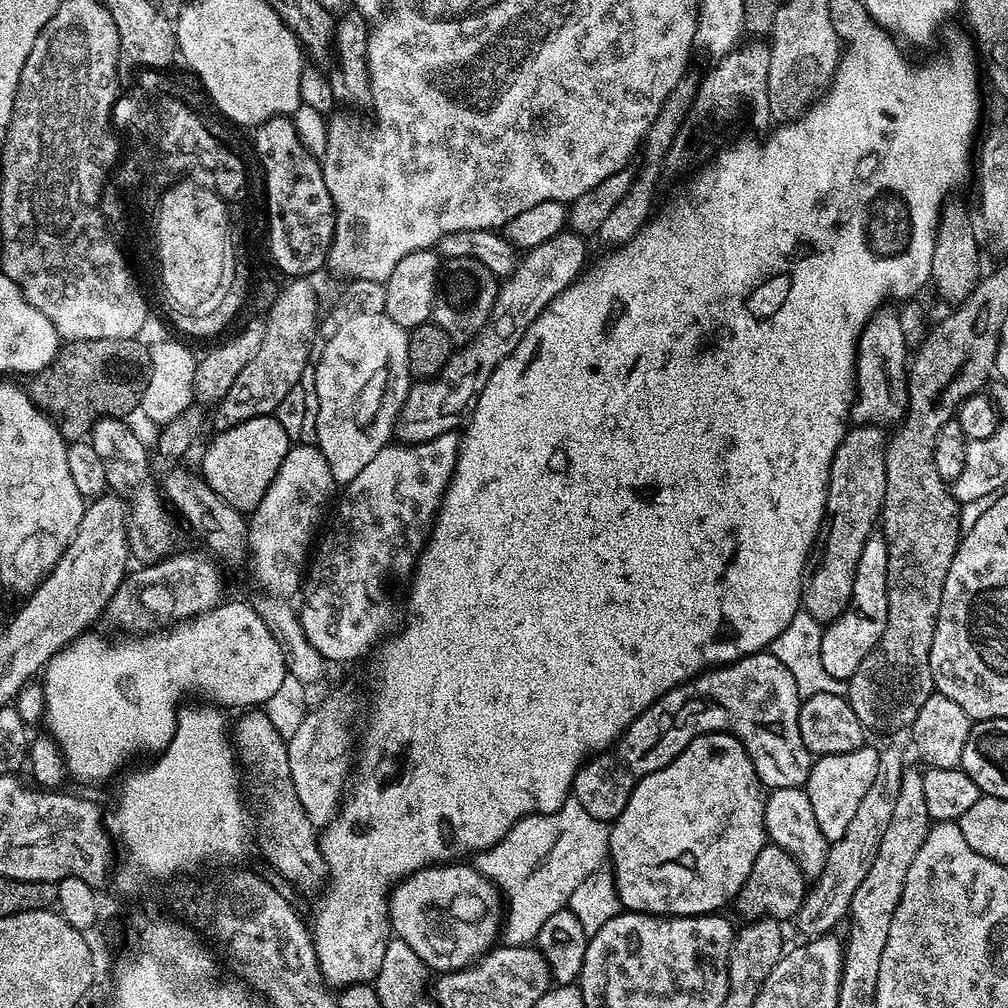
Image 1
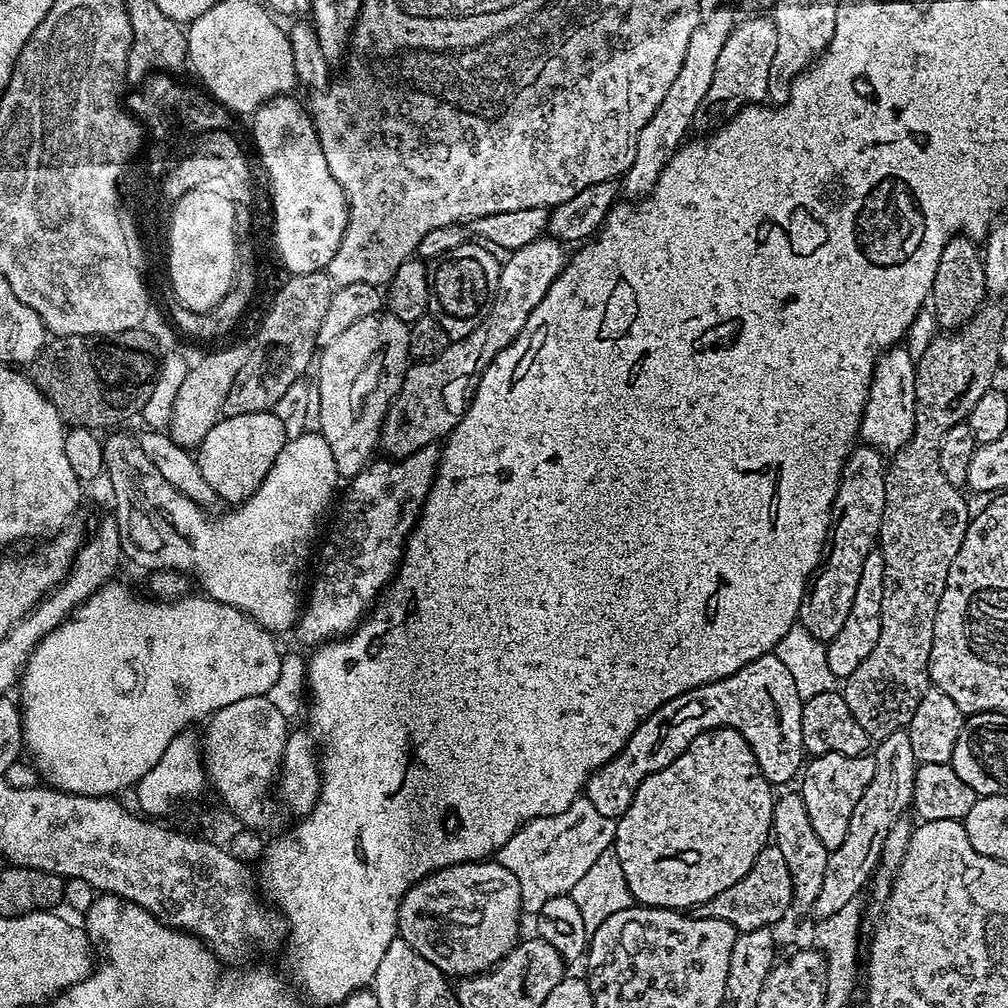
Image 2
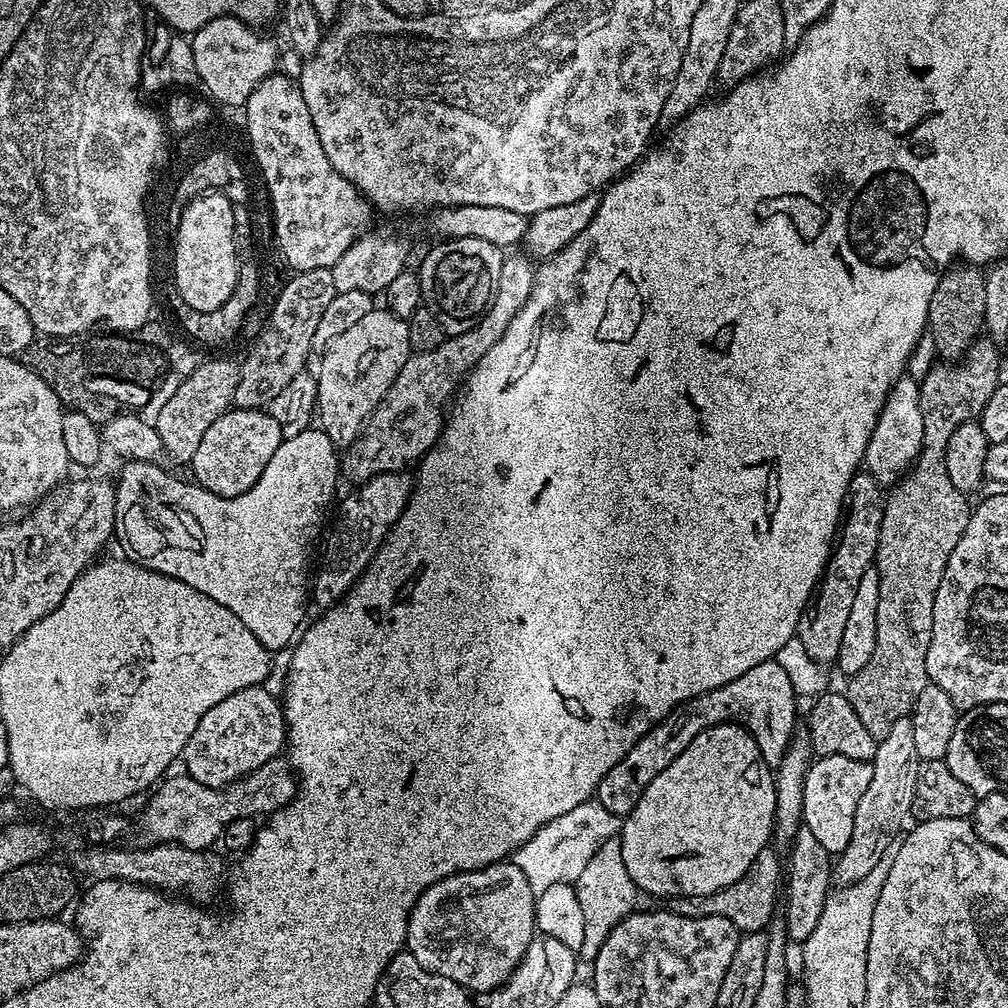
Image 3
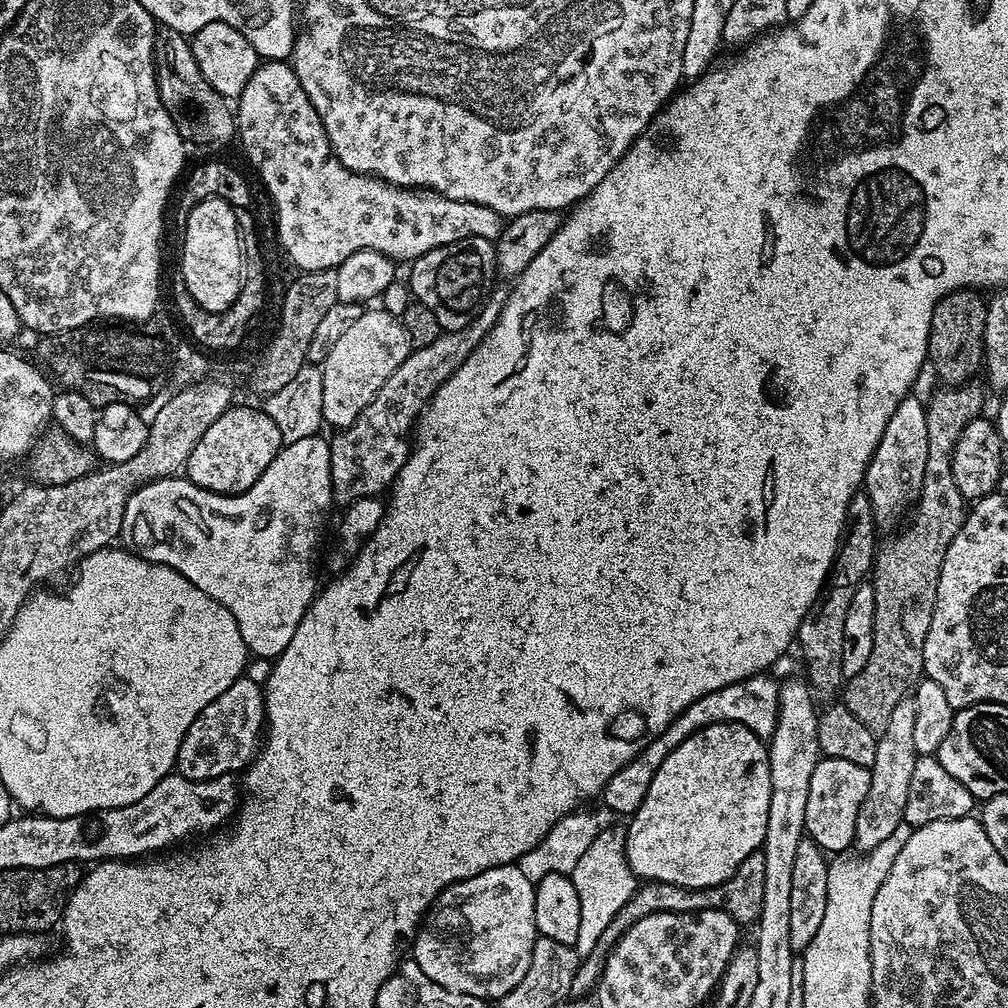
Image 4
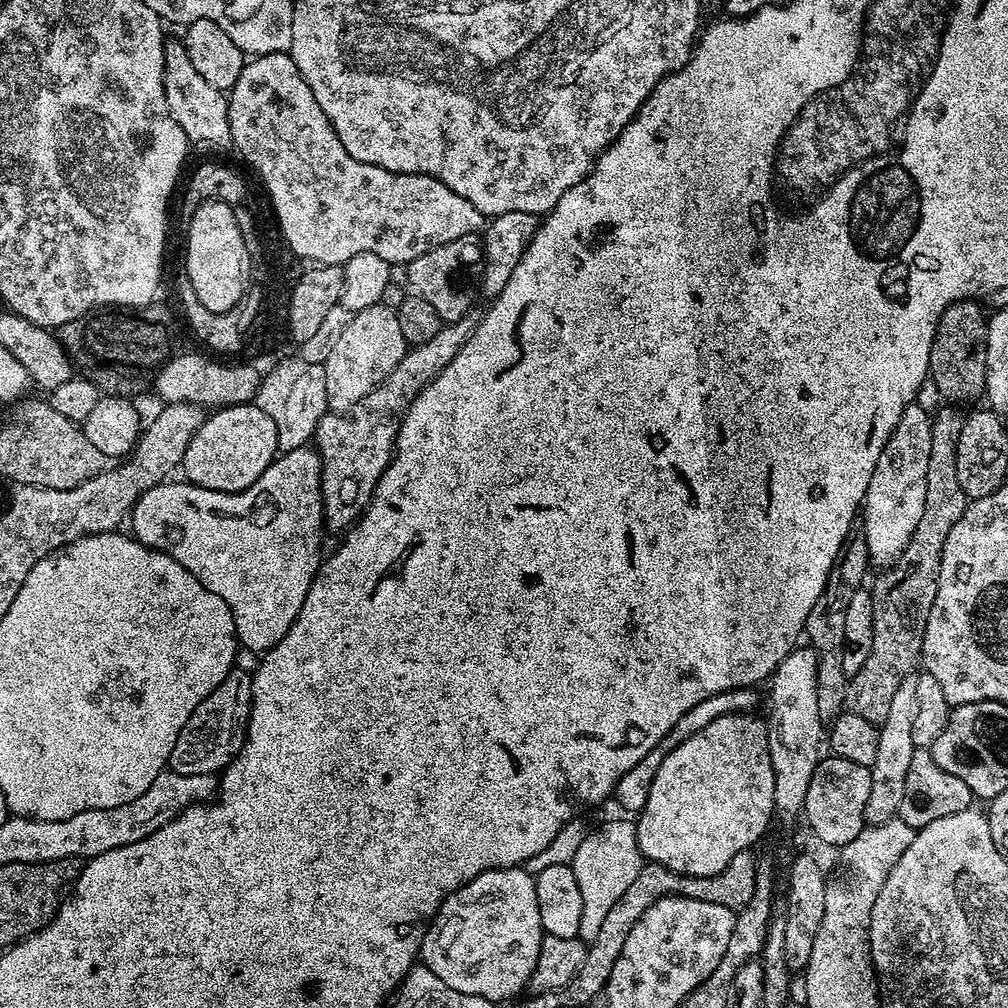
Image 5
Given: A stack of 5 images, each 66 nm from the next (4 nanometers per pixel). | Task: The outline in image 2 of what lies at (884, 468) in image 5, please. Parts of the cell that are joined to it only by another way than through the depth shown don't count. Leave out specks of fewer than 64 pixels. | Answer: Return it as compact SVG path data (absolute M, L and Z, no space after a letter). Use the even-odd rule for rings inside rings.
M893 346L880 353L876 369L872 375L872 385L868 391L868 402L864 407L864 417L860 423L859 439L867 447L876 449L881 454L895 454L914 434L914 378L916 377L916 360L904 349Z

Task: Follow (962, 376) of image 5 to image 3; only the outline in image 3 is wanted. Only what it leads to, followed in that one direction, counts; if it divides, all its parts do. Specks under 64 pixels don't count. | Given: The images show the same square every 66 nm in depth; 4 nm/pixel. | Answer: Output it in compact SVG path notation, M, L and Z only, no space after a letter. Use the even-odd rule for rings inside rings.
M968 262L952 266L940 277L938 286L930 298L927 327L932 332L932 344L941 361L955 362L968 351L984 328L986 282L983 271L971 268Z

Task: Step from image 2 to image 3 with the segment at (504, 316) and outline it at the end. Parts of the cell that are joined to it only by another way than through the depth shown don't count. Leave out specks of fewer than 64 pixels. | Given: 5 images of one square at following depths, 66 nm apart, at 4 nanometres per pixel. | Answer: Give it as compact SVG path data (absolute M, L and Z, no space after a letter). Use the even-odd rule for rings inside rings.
M508 254L504 257L502 275L498 277L498 294L488 313L478 322L478 326L457 336L448 336L442 342L442 346L438 346L434 350L409 355L402 370L398 370L398 378L394 378L390 390L382 398L380 406L372 411L372 417L364 423L364 428L360 431L356 441L348 445L343 453L342 476L345 481L353 480L351 483L359 486L378 474L403 472L409 467L407 464L415 465L423 460L425 454L436 444L436 439L444 430L446 409L453 397L457 395L458 389L467 381L468 373L475 368L477 362L482 358L482 354L486 354L486 350L490 350L490 346L494 346L494 342L498 342L502 338L502 334L506 334L510 322L514 322L514 314L518 314L518 310L522 310L526 306L526 298L530 298L530 290L536 281L536 268L527 255L512 255L516 254Z

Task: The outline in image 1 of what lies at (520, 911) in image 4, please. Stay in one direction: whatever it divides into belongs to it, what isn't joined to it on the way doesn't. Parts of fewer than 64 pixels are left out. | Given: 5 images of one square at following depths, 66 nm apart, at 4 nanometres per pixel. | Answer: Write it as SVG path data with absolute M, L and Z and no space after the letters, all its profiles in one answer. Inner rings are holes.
M444 862L439 866L429 866L418 870L413 876L406 876L399 881L391 889L388 897L388 919L392 925L393 933L399 939L404 940L406 946L410 946L410 950L414 950L414 954L418 954L418 958L422 958L429 969L435 970L440 974L453 972L455 968L466 968L470 964L475 964L479 957L483 956L485 952L489 951L497 943L498 937L502 932L502 893L500 889L492 881L487 880L471 863L464 863L468 862Z

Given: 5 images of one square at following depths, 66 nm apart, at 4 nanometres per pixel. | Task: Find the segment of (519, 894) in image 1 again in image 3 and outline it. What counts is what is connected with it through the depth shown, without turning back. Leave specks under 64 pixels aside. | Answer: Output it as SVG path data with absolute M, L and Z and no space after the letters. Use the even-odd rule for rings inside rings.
M595 798L574 806L574 810L566 810L562 818L554 818L546 822L533 836L512 853L511 863L526 874L526 882L530 884L533 894L559 884L575 885L578 874L590 858L594 858L594 850L602 846L602 842L613 839L622 827L621 817L610 814L606 806L599 804Z

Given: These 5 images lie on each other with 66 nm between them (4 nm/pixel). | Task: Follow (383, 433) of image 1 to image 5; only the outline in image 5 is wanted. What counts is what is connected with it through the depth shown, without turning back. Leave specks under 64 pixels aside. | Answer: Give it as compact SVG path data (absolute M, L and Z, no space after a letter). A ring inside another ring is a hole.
M381 302L355 313L338 334L338 342L334 342L330 358L326 358L323 364L329 409L333 412L348 412L358 402L362 402L366 394L387 380L405 351L396 309L388 308Z

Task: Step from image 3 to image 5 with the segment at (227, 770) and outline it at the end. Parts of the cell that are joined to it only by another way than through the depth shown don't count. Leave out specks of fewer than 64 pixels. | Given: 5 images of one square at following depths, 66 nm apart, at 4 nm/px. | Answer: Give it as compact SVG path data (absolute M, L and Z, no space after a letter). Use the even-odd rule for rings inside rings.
M233 667L222 683L190 714L186 726L174 742L174 750L168 759L168 768L178 774L223 773L228 763L242 750L248 734L248 719L252 709L252 672Z

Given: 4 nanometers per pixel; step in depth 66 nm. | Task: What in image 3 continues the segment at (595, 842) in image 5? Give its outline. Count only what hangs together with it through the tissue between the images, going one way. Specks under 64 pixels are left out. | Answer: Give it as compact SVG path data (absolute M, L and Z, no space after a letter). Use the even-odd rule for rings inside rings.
M619 839L602 842L602 846L594 850L594 858L586 862L574 887L578 894L578 903L582 906L582 923L586 925L586 934L582 938L578 956L581 961L591 962L596 959L598 950L602 948L602 942L606 940L610 930L638 908L638 889L634 878L630 878L630 873L626 871L626 862L622 862L622 846Z

